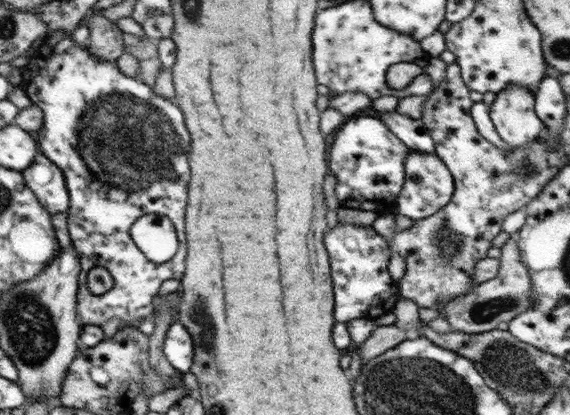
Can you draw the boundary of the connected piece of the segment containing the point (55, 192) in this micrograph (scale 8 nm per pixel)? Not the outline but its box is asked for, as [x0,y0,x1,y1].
[21,151,69,214]

